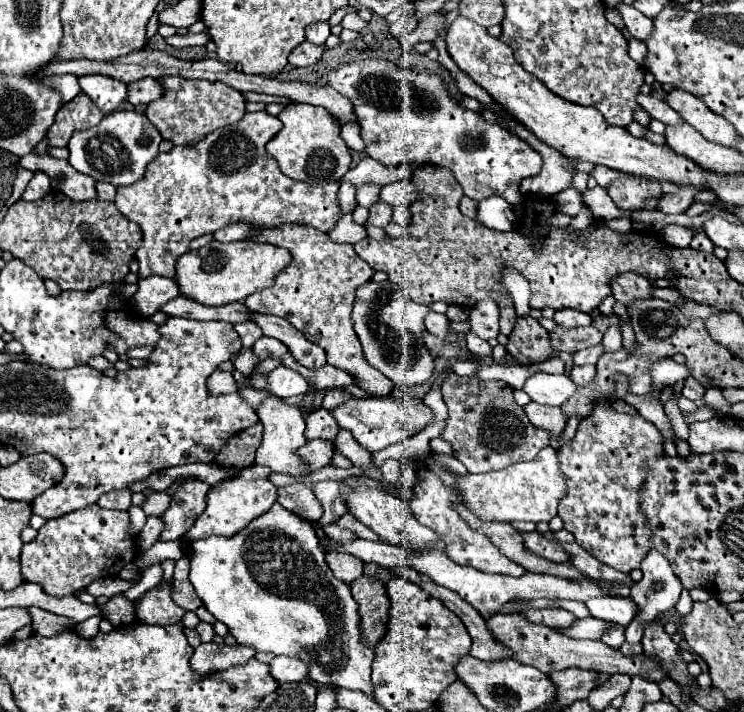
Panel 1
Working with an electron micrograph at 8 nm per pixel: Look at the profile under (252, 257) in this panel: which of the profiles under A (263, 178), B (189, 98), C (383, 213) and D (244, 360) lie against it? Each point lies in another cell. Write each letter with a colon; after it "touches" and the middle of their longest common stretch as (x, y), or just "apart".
A: touches (177, 261)
B: apart
C: apart
D: apart

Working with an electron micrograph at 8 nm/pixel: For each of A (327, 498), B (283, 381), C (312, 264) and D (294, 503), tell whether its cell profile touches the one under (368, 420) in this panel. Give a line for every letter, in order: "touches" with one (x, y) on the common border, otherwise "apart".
A: apart
B: apart
C: touches (380, 396)
D: apart

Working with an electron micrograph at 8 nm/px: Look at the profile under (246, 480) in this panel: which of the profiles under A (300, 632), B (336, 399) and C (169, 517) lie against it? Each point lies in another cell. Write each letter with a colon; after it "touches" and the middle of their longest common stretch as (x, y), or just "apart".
A: touches (236, 532)
B: apart
C: touches (199, 515)

